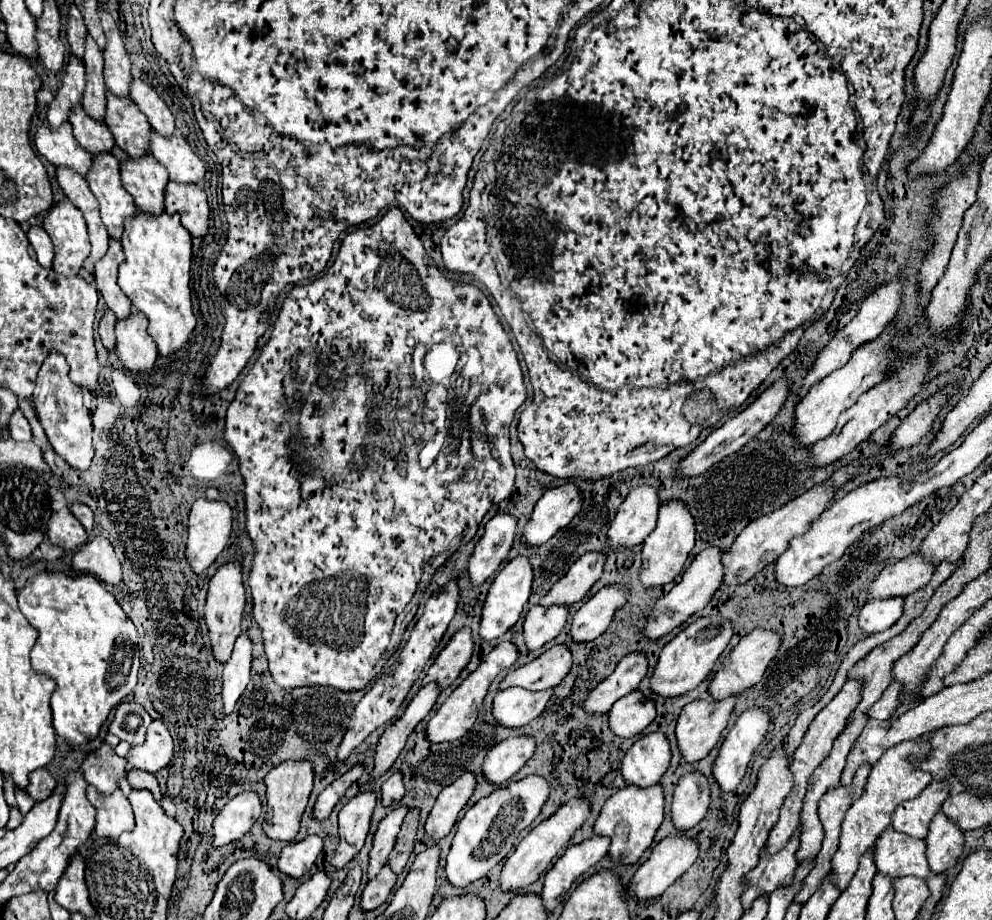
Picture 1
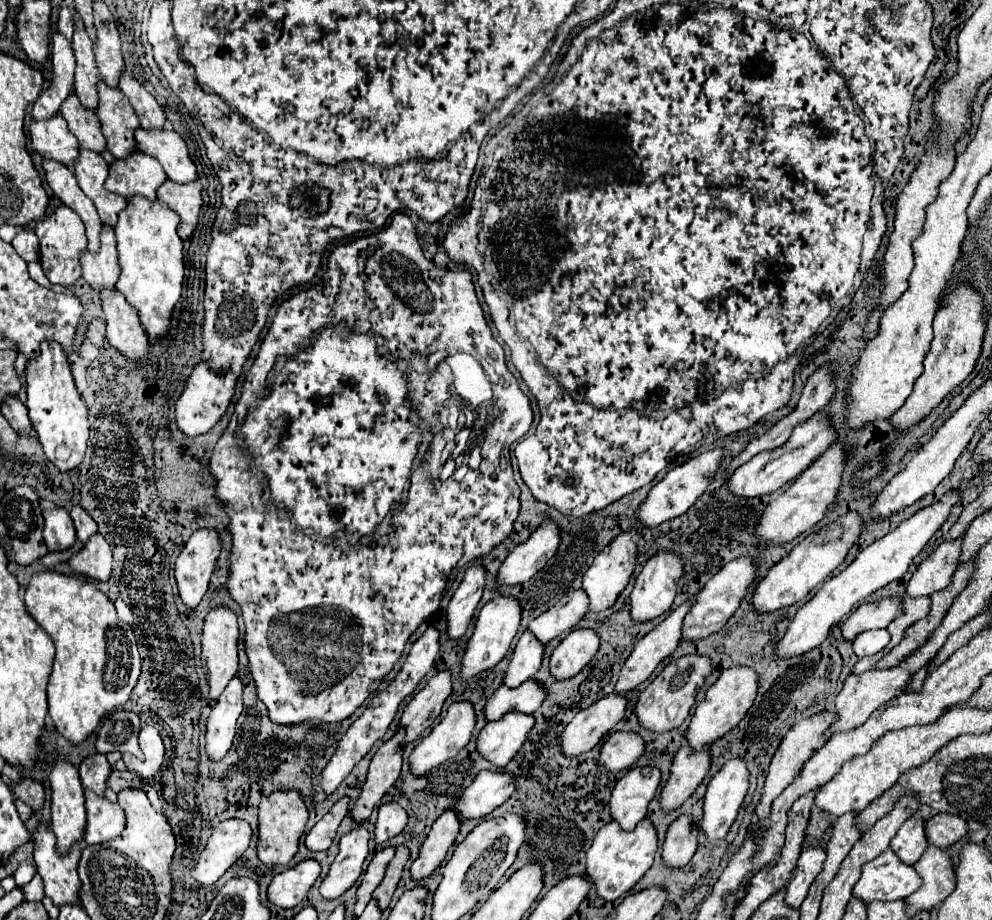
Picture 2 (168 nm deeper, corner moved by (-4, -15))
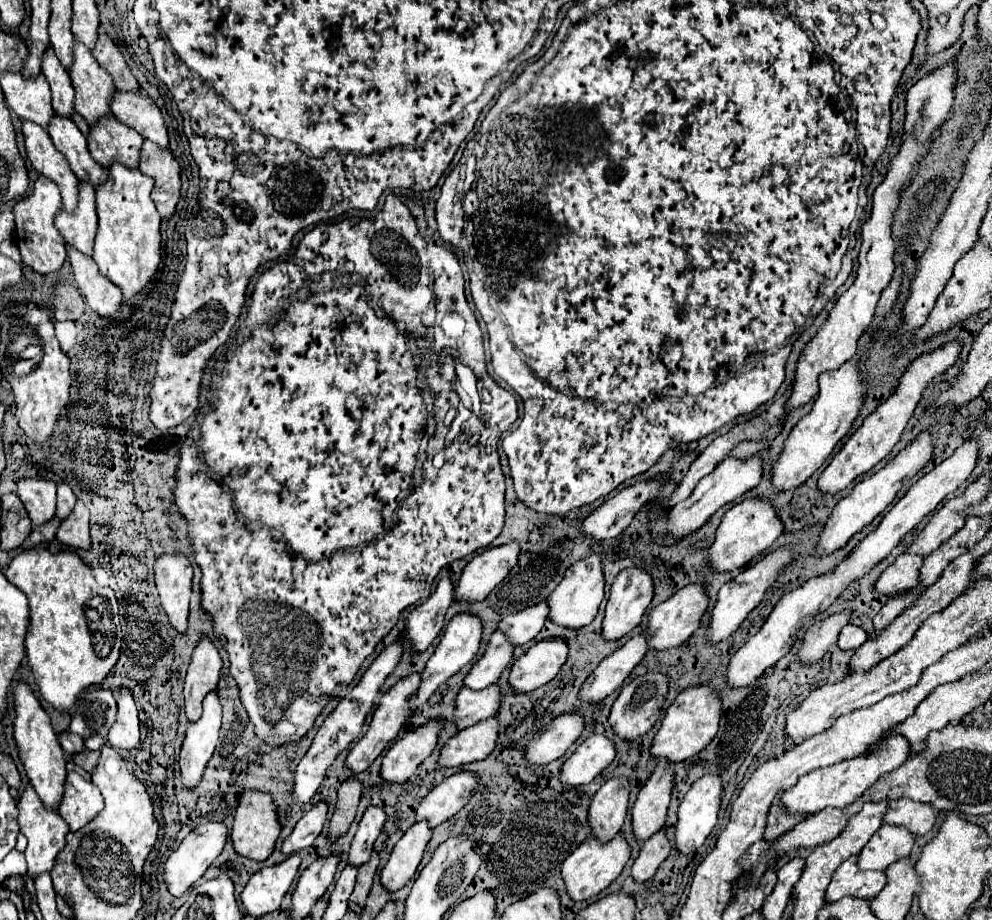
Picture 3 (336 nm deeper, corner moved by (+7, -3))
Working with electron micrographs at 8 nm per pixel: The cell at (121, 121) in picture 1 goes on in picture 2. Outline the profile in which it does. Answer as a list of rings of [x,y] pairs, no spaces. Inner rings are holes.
[[[102,80],[98,84],[98,120],[108,140],[108,150],[114,158],[124,160],[136,152],[134,132],[140,128],[136,112],[130,108],[128,98],[118,88],[108,88]]]

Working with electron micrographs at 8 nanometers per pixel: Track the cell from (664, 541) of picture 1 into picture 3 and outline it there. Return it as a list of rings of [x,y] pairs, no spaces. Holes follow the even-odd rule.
[[[627,568],[611,584],[611,596],[601,626],[603,640],[619,640],[643,618],[653,600],[653,580],[639,568]]]

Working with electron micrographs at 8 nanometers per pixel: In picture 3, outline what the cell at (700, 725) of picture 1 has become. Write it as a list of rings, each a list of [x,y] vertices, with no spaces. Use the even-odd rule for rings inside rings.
[[[657,762],[657,770],[639,790],[637,800],[631,808],[633,836],[637,842],[645,842],[665,826],[671,788],[673,788],[673,764]]]

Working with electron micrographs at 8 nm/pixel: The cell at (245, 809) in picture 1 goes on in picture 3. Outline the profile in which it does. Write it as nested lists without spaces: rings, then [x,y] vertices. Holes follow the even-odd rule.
[[[207,822],[207,824],[197,826],[193,832],[189,832],[189,836],[167,858],[167,862],[163,866],[163,880],[173,898],[183,896],[183,892],[187,892],[205,874],[205,870],[211,866],[211,862],[221,854],[225,840],[227,840],[227,828],[223,822]]]

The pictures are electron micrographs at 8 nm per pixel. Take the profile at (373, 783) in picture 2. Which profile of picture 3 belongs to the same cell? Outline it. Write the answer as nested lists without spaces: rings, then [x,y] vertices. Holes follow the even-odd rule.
[[[347,780],[341,784],[339,792],[337,792],[337,804],[335,804],[335,812],[329,820],[329,842],[335,842],[339,836],[347,834],[351,822],[355,820],[355,812],[357,812],[357,804],[361,798],[361,784],[357,780]]]

